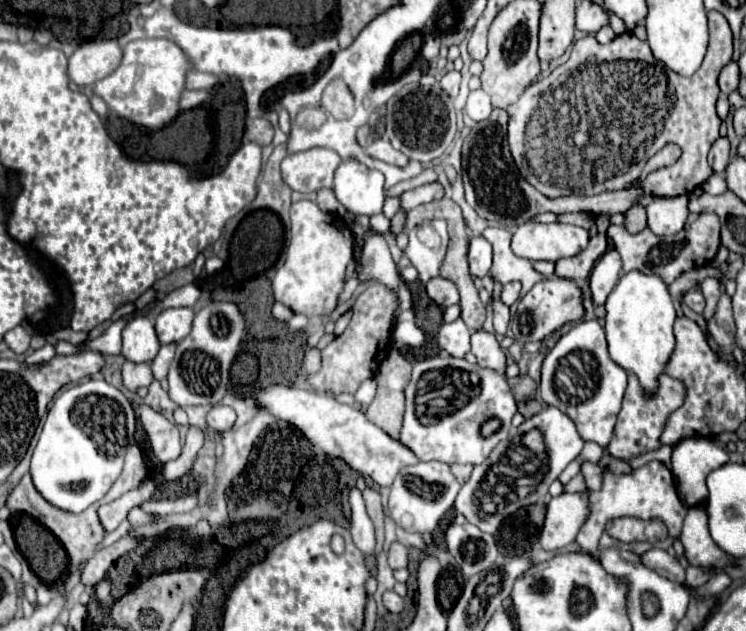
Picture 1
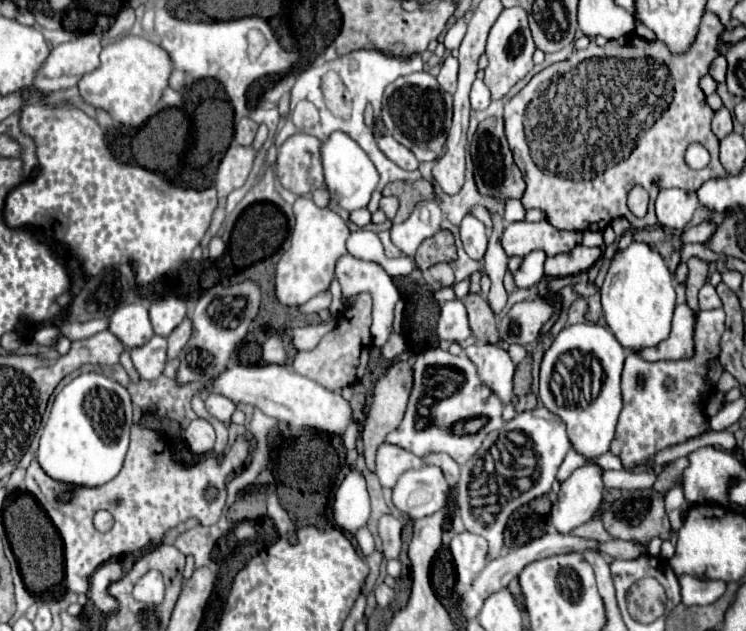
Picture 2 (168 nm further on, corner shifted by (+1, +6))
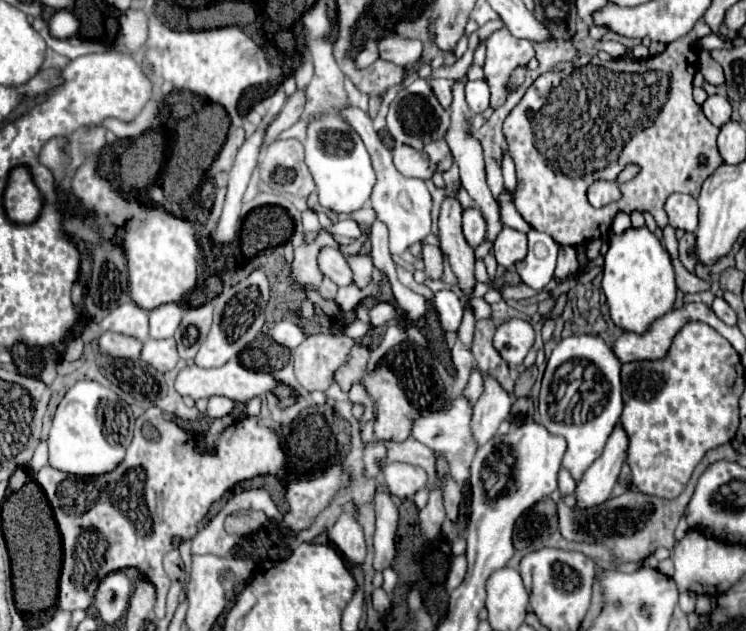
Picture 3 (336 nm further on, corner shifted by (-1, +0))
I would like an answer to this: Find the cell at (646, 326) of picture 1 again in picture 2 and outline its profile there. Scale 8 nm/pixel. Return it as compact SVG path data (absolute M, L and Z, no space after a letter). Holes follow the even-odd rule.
M635 240L625 250L617 250L605 276L605 284L601 286L601 302L607 326L625 350L639 350L665 340L675 308L675 288L671 272L659 252L649 244Z

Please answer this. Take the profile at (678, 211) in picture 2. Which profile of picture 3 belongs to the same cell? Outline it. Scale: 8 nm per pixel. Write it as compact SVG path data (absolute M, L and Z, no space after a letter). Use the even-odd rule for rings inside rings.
M671 194L665 202L669 226L685 232L697 230L697 200L689 194Z

